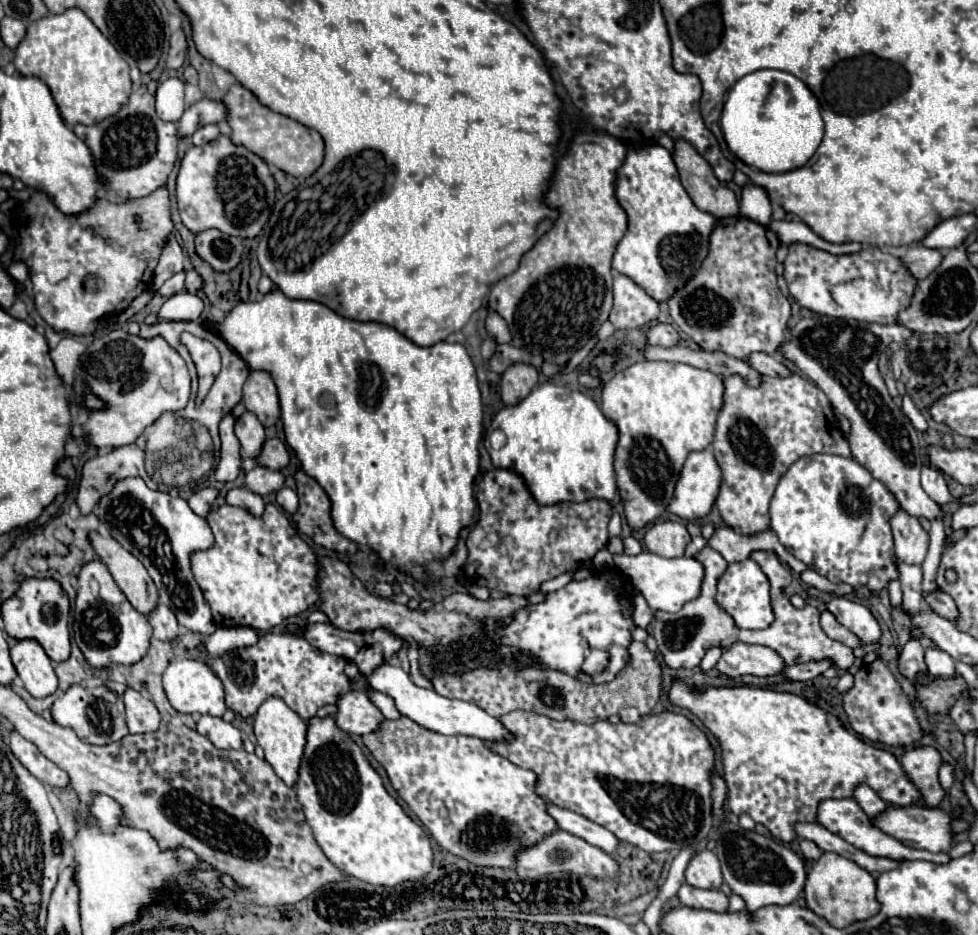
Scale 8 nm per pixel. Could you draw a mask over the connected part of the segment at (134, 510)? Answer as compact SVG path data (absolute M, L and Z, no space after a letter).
M140 477L116 481L114 489L100 497L96 515L120 545L142 561L158 587L160 603L174 611L178 623L204 637L212 635L216 631L212 611L190 571L190 553L214 543L206 519L198 517L182 497L152 491Z

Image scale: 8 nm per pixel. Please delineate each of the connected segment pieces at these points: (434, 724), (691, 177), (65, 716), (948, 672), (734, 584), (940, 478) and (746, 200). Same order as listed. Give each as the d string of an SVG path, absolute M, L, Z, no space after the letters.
M394 663L380 665L368 677L368 683L372 689L390 695L394 699L394 705L400 711L400 715L420 723L424 729L430 729L430 731L436 731L442 735L468 735L468 737L478 737L478 739L488 739L488 741L500 741L500 739L510 737L510 733L500 723L500 719L490 717L486 711L482 711L474 703L448 699L448 697L438 695L432 689L422 689L422 687L414 685L410 675L400 665L394 665Z
M684 139L674 143L672 159L678 167L680 179L698 209L712 213L716 219L732 217L738 213L734 191L720 183L712 167L698 155L698 151Z
M72 685L60 699L54 701L52 719L58 725L72 727L84 743L92 743L92 745L116 743L116 741L124 739L124 735L128 735L128 727L126 727L126 719L124 719L124 703L106 685L100 685L96 689Z
M928 649L926 651L926 665L928 665L930 675L934 675L938 679L952 679L956 675L954 659L940 649Z
M744 559L728 565L716 585L716 603L734 619L736 627L740 629L766 629L774 623L770 583L754 559Z
M928 465L922 467L922 489L928 493L930 499L934 499L940 505L952 501L950 491L948 491L946 481L944 481L944 475L938 469L932 469Z
M756 185L744 187L742 201L740 201L740 215L748 217L756 223L764 223L764 227L770 223L772 207L770 207L770 199L762 187L756 187Z

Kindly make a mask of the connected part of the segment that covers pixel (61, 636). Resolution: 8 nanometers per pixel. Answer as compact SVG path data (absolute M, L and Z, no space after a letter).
M36 577L24 579L20 583L20 589L2 603L2 619L6 633L16 641L24 639L38 641L44 647L46 655L56 663L66 661L70 657L68 613L70 613L68 595L54 579L36 579Z

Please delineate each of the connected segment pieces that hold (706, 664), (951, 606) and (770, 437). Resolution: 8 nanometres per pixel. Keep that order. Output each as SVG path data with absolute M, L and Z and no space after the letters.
M712 647L709 649L705 656L702 659L702 663L700 663L700 667L704 669L704 671L708 671L708 669L712 669L712 667L716 666L718 659L722 654L722 649L720 647Z
M942 589L930 591L930 593L924 597L924 603L926 603L934 613L938 613L938 615L944 617L944 619L954 621L956 615L958 615L958 609L956 609L954 599L952 599L948 593L944 593Z
M798 373L788 377L760 377L758 387L750 387L740 375L724 377L724 405L718 415L716 435L712 441L712 453L722 469L722 485L716 497L720 515L728 527L738 533L758 533L770 525L770 501L780 477L788 467L804 455L816 453L834 453L850 457L850 447L844 439L844 433L838 427L836 415L828 403L828 397Z

